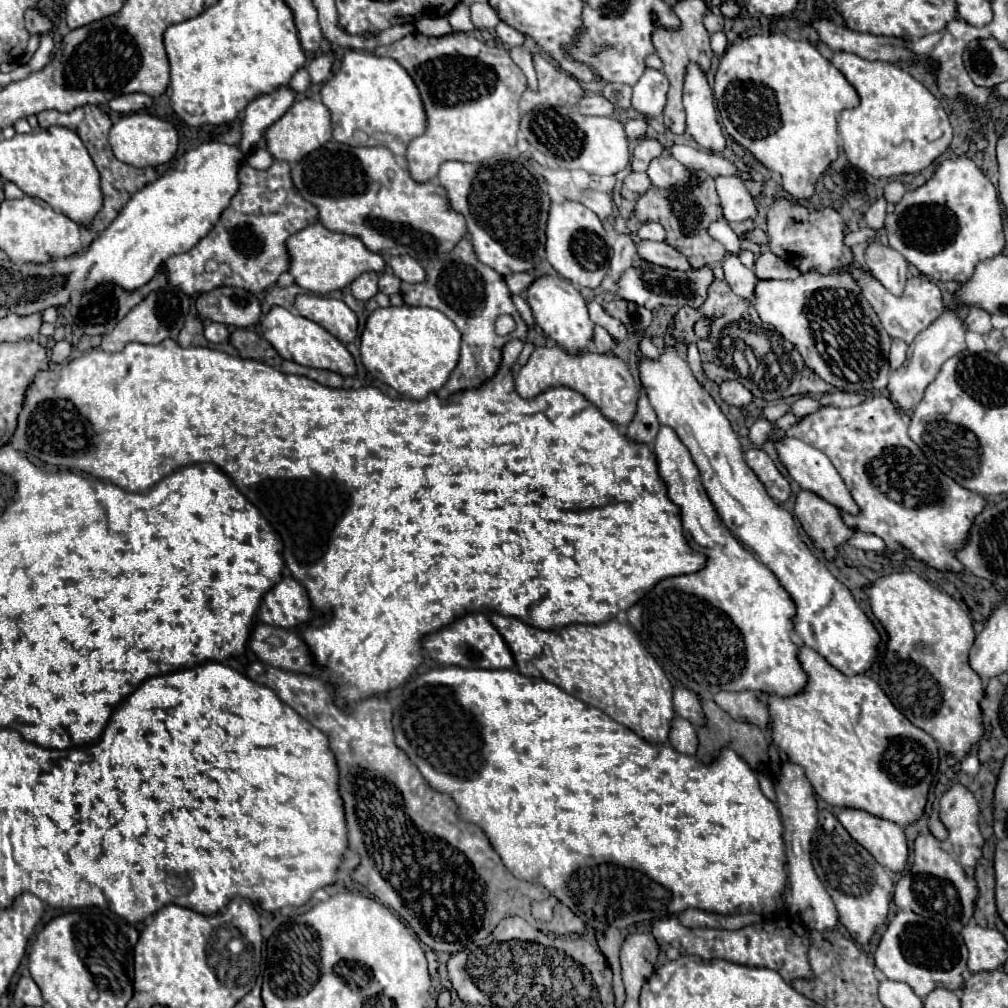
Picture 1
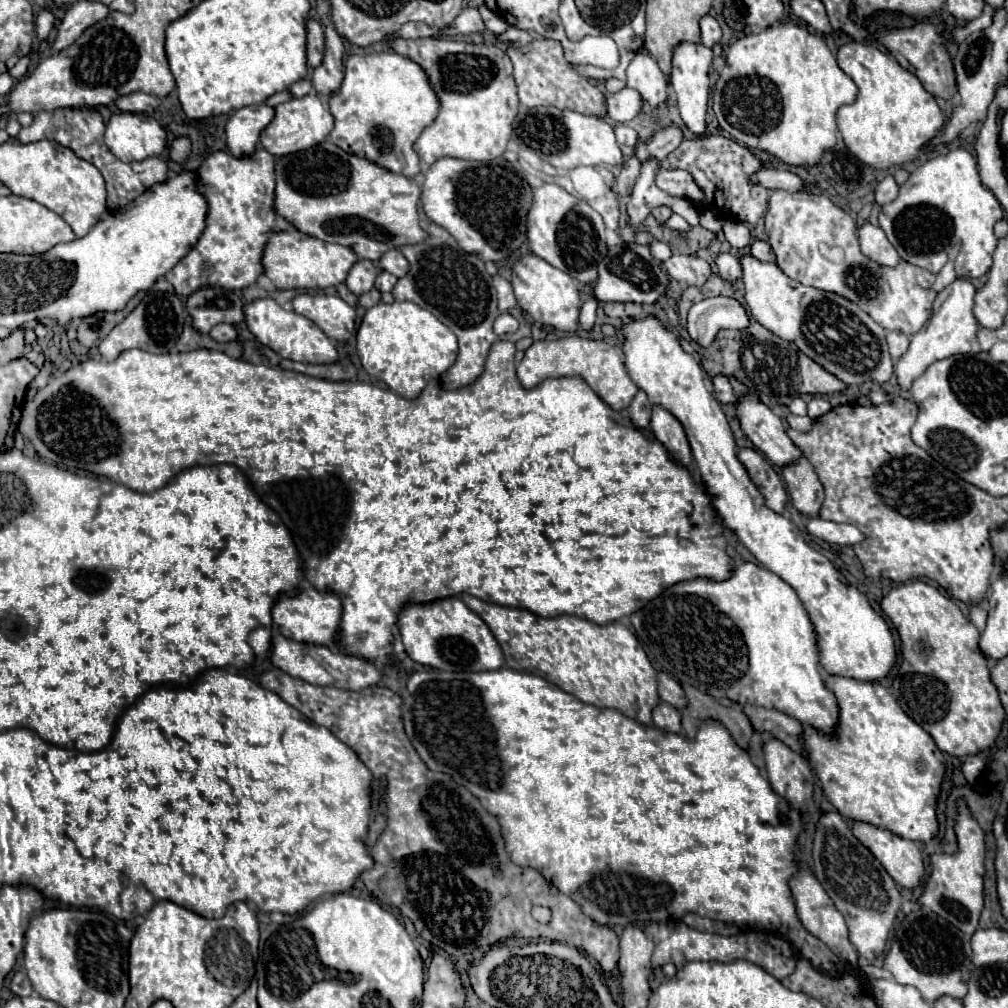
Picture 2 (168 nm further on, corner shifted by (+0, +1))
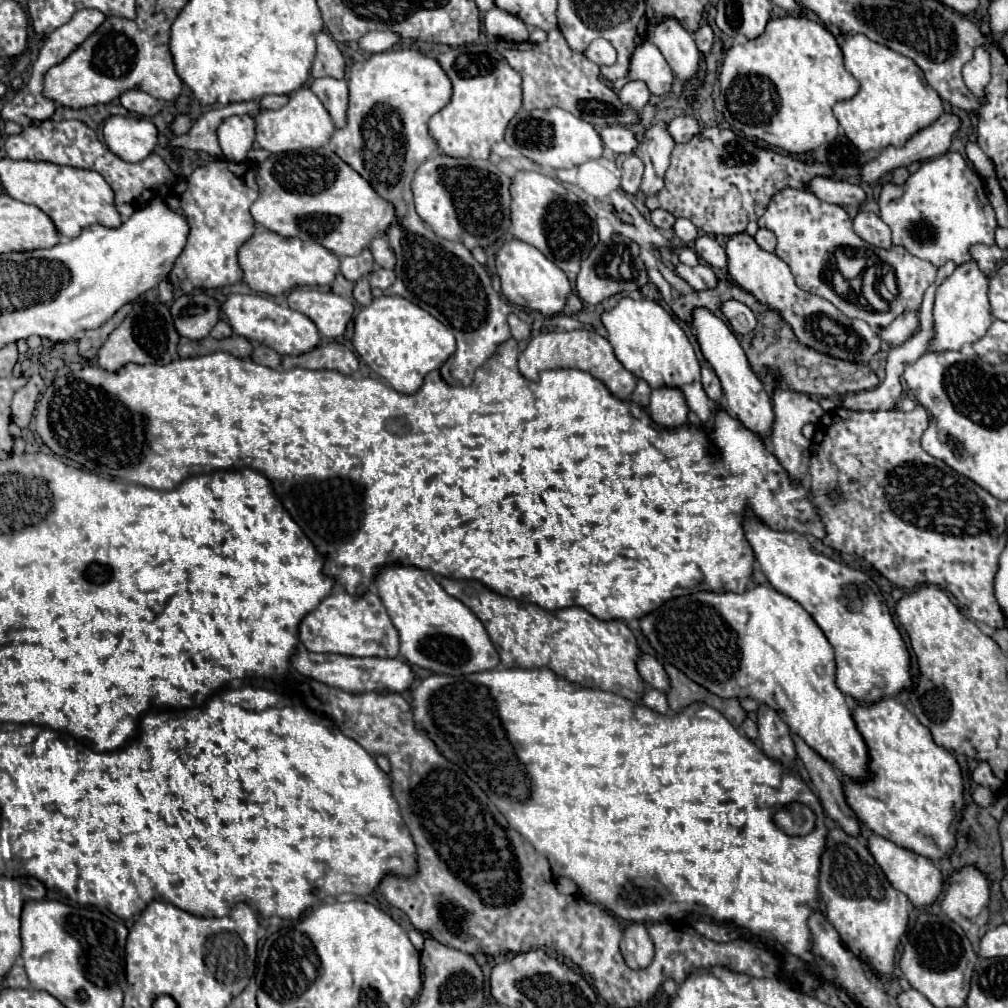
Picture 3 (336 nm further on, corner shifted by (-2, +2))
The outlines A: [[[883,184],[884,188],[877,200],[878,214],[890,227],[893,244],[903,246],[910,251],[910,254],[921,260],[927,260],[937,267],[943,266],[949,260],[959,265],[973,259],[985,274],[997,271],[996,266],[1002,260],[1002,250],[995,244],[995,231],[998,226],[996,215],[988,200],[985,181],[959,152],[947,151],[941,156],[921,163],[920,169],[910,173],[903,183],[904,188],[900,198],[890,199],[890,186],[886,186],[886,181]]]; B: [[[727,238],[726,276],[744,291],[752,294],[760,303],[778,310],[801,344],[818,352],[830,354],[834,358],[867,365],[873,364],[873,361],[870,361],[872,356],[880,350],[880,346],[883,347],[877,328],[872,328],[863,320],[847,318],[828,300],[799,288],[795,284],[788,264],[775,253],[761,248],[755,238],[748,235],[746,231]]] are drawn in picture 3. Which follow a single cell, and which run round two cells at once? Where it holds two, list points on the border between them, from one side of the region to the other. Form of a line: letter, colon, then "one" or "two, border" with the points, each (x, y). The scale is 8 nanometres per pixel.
A: two, border (994, 244), (974, 243), (968, 250), (971, 258)
B: one

